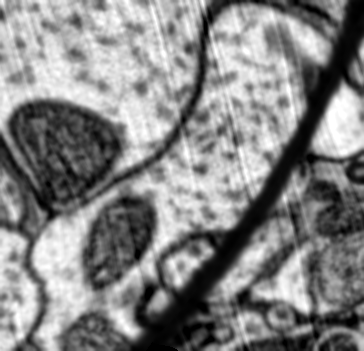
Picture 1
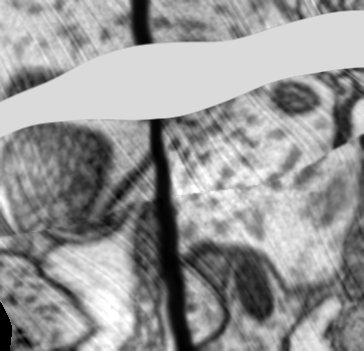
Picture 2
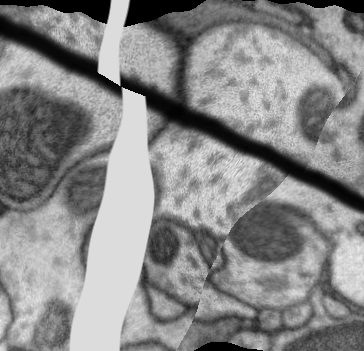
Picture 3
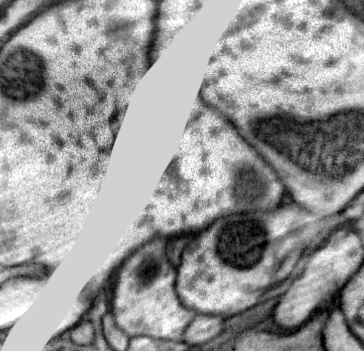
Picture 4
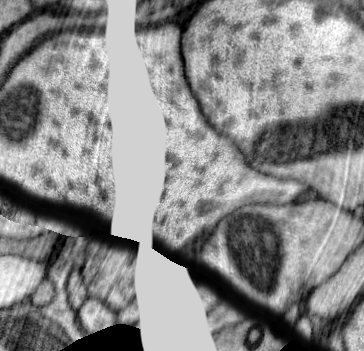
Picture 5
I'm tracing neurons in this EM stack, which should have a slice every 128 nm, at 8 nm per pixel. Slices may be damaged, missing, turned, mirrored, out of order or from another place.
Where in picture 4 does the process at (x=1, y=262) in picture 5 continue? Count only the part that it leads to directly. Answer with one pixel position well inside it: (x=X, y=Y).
(x=83, y=138)

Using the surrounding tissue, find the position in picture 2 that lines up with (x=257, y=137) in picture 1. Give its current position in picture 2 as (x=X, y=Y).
(x=205, y=151)

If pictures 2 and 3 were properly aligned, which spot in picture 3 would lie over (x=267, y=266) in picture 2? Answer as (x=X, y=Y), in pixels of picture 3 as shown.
(x=288, y=205)

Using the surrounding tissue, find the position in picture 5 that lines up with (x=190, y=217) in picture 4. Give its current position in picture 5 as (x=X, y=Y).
(x=190, y=232)

